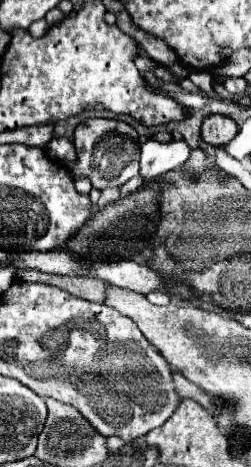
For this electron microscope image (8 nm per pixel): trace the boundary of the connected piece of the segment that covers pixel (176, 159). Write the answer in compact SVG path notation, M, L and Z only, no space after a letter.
M154 138L142 144L140 152L140 176L144 180L160 178L166 172L180 168L190 158L190 148L184 140L172 140L162 144Z

